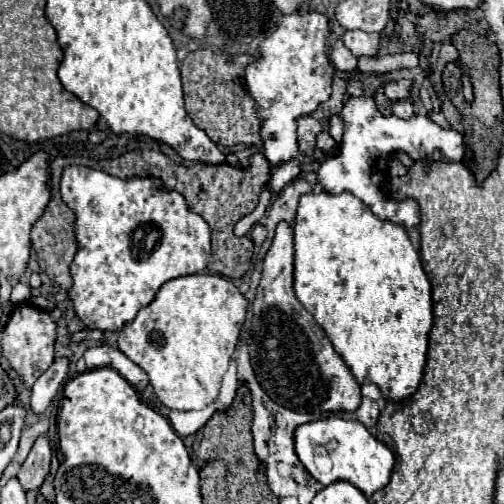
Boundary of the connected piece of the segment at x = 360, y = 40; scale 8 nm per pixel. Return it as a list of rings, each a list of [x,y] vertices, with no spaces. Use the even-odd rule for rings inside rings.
[[[346,31],[342,35],[342,41],[356,57],[362,57],[362,55],[372,57],[372,55],[376,55],[376,51],[380,47],[380,35],[366,33],[366,31]]]

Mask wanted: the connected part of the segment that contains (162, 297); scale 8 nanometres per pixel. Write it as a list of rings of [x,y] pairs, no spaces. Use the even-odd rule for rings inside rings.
[[[188,275],[178,277],[164,283],[154,301],[138,311],[132,323],[128,323],[118,335],[120,351],[130,357],[136,365],[140,365],[154,387],[158,399],[176,411],[190,411],[190,409],[204,409],[210,405],[220,391],[220,381],[228,369],[232,359],[234,347],[238,343],[238,335],[244,323],[248,301],[238,291],[238,287],[224,277],[218,275]]]

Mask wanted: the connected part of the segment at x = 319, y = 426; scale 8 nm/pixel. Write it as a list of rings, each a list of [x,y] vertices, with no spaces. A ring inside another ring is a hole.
[[[334,415],[320,421],[310,421],[296,429],[294,441],[296,455],[300,457],[302,465],[322,485],[330,485],[334,481],[348,481],[358,487],[366,497],[372,497],[374,491],[386,487],[390,481],[394,455],[384,443],[370,435],[370,431],[360,421],[346,421]]]

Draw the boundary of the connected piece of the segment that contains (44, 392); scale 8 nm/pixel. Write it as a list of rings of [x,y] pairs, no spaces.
[[[56,359],[52,363],[52,367],[40,375],[40,379],[34,383],[32,387],[32,395],[30,395],[30,405],[32,405],[32,411],[36,415],[42,415],[50,401],[56,397],[64,377],[66,377],[66,371],[68,371],[68,359]]]

